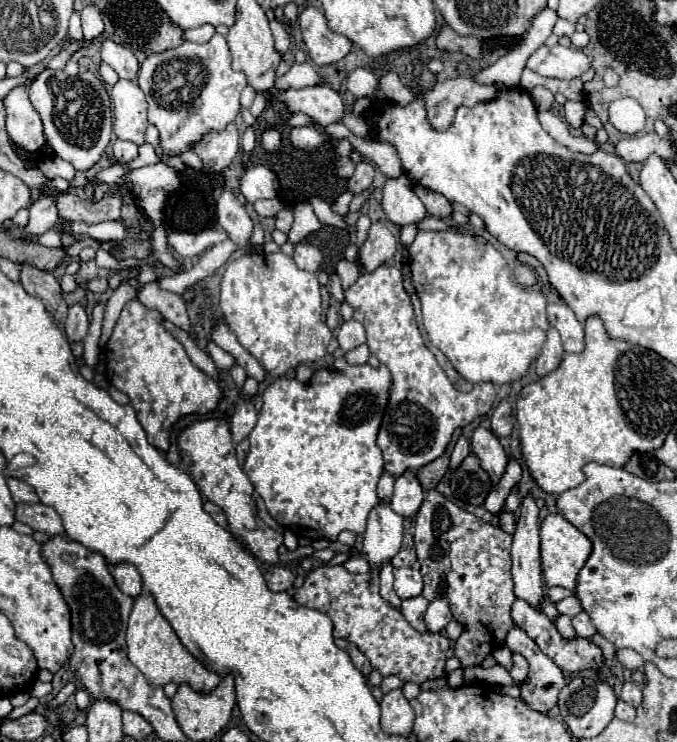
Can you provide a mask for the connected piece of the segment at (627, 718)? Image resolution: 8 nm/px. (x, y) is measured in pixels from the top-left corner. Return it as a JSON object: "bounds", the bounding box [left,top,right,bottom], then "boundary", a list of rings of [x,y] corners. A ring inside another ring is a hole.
{"bounds":[616,700,636,722],"boundary":[[[618,700],[618,704],[616,704],[616,718],[624,720],[624,722],[632,722],[636,718],[636,708],[626,704],[624,700]]]}

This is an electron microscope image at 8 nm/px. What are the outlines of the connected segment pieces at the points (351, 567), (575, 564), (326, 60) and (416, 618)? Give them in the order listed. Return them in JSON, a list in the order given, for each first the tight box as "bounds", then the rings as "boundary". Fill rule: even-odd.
[{"bounds":[342,556,372,574],"boundary":[[[352,556],[352,558],[348,558],[342,566],[344,566],[348,572],[352,572],[352,574],[360,574],[360,572],[370,572],[370,570],[372,570],[370,564],[368,564],[368,560],[362,558],[362,556]]]},{"bounds":[540,514,592,590],"boundary":[[[548,514],[540,522],[540,548],[542,548],[542,574],[548,586],[562,586],[568,590],[576,588],[576,572],[584,566],[592,552],[592,542],[572,526],[562,514]]]},{"bounds":[298,6,352,66],"boundary":[[[306,6],[298,16],[298,24],[300,24],[308,54],[312,62],[318,66],[334,64],[342,60],[352,48],[352,42],[346,36],[334,34],[326,26],[326,16],[320,8]]]},{"bounds":[400,596,428,632],"boundary":[[[416,596],[416,598],[404,600],[400,606],[400,612],[404,614],[404,618],[412,628],[416,628],[418,632],[426,632],[426,624],[424,624],[426,608],[428,608],[428,600],[424,596]]]}]

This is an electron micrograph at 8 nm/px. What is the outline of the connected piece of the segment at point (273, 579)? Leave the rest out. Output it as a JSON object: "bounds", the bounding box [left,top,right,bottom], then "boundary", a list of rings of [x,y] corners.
{"bounds":[264,566,294,592],"boundary":[[[270,566],[268,572],[264,574],[264,578],[266,578],[266,584],[272,592],[288,590],[294,584],[294,574],[284,566]]]}

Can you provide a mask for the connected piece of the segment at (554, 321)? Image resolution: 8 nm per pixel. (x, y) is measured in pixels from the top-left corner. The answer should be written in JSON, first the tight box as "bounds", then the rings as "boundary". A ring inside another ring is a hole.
{"bounds":[548,304,584,352],"boundary":[[[548,304],[548,320],[560,332],[566,352],[584,350],[584,324],[576,320],[568,304]]]}

